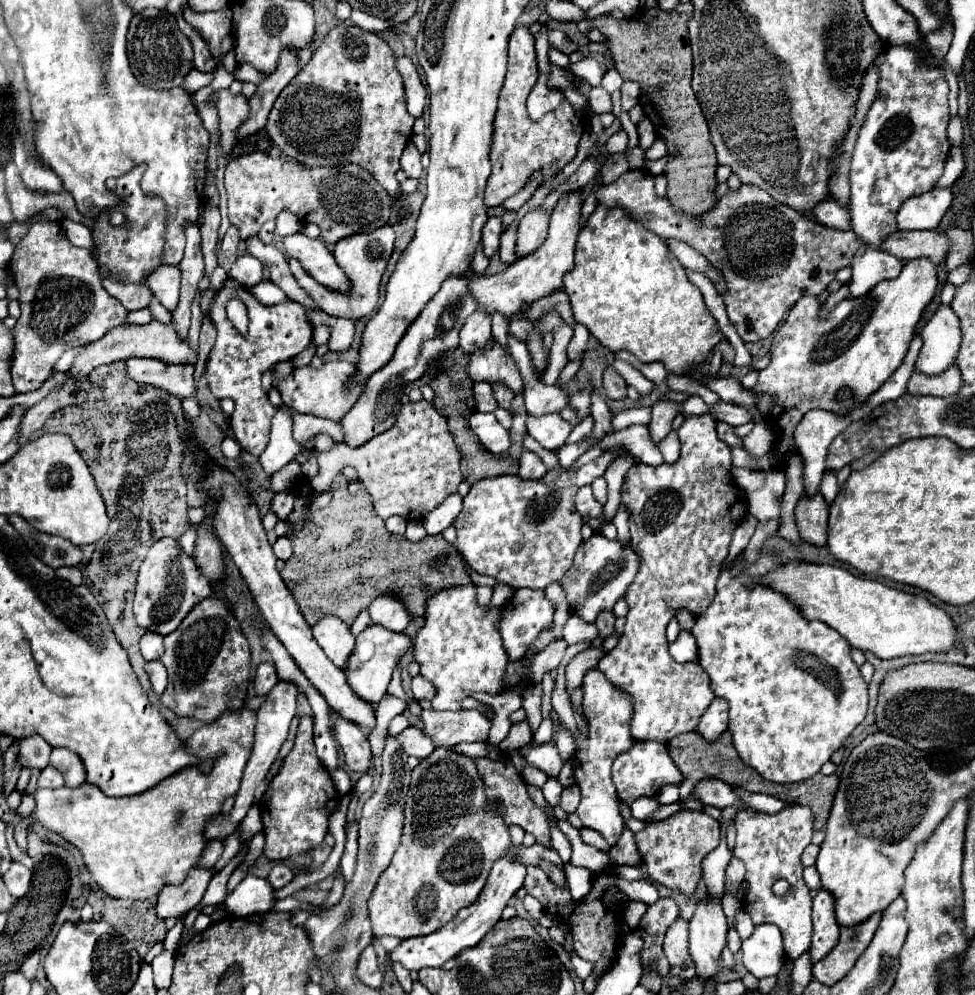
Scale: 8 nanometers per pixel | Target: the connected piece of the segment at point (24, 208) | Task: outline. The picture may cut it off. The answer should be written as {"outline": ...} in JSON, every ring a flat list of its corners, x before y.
{"outline":[[9,161,5,167,5,183,7,183,13,217,19,223,33,217,33,213,47,209,47,205,57,205,59,209,63,209,63,205,65,205,63,193,49,193,49,197,45,197,45,193,29,193,29,189,25,189,21,185,21,177,19,177,13,161]]}

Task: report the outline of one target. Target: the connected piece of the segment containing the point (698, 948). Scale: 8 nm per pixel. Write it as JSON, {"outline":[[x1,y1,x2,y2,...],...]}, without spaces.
{"outline":[[705,895,697,901,697,909,689,921,689,953,701,977,719,971,719,955,727,943,727,917,721,901]]}

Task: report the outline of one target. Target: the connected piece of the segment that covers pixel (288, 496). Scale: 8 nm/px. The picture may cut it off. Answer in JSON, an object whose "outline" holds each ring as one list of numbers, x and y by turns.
{"outline":[[287,489,287,491,275,493,275,497,273,497,273,501,271,501,271,509,277,513,279,519,285,519,285,517,293,511,295,503,297,503,297,495]]}

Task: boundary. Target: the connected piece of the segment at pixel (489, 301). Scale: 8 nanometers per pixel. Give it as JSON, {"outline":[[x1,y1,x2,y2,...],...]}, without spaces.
{"outline":[[583,187,565,193,559,201,555,211,551,213,549,221,549,235,543,241,537,251,519,257,513,265,509,265,503,273,497,273,493,277,477,277,469,275,469,293,473,299,477,299,479,309,485,309,485,313,493,315,499,311,507,319,515,315,523,303,533,303,541,297,551,295,553,291,561,289,563,285,563,273,573,269,573,251,575,251,575,241,581,229,581,205,583,205]]}

